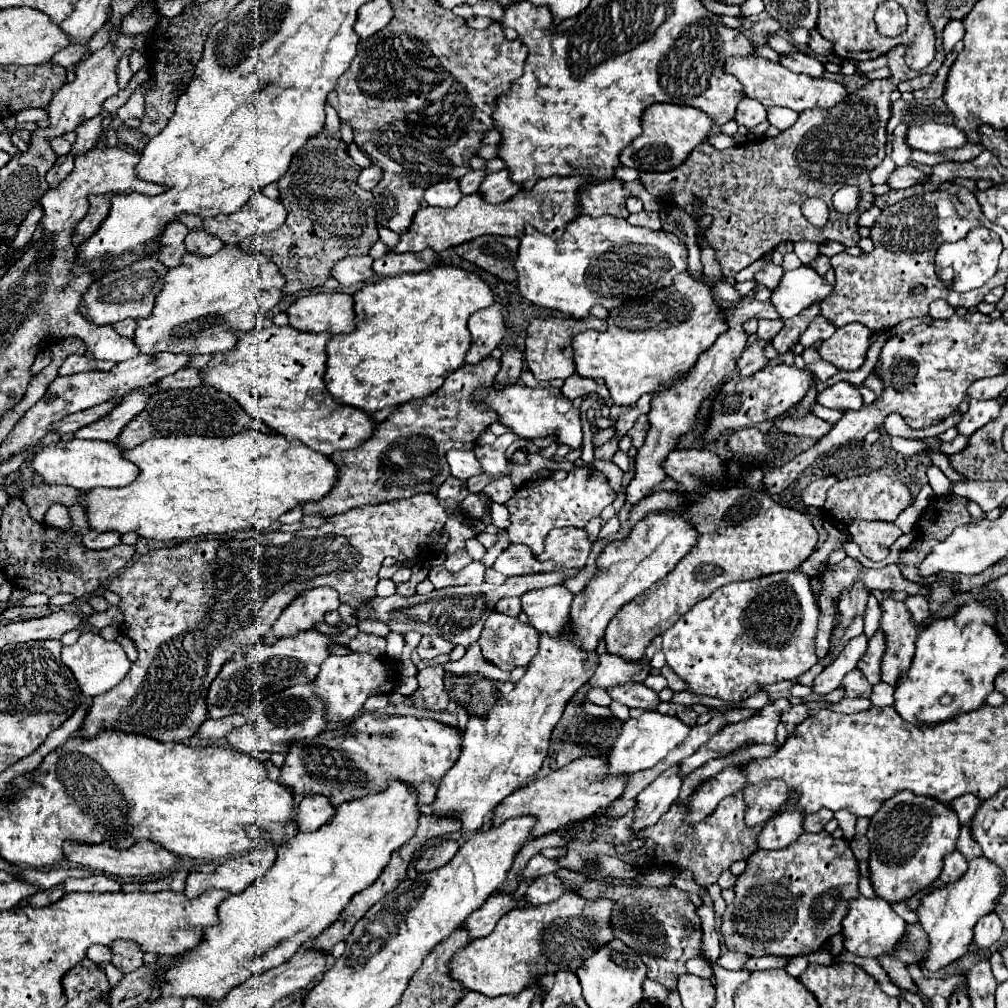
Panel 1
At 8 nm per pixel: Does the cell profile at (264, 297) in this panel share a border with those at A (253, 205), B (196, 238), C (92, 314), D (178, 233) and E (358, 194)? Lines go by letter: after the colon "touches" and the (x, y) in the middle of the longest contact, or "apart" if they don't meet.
A: touches (231, 244)
B: touches (204, 256)
C: touches (155, 298)
D: touches (179, 262)
E: touches (272, 264)

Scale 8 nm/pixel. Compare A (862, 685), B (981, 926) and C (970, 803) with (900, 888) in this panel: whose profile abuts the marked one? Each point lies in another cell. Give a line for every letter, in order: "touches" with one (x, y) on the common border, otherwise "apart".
A: apart
B: apart
C: touches (955, 814)

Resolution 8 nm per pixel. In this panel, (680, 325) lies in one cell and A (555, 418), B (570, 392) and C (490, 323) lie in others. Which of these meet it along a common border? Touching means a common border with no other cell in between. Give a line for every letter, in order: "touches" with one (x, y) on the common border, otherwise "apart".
A: apart
B: touches (595, 380)
C: apart

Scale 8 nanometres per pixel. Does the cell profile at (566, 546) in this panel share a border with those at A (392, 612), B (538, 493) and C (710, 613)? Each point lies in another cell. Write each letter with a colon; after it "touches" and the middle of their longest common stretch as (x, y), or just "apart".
A: touches (568, 568)
B: touches (556, 529)
C: apart

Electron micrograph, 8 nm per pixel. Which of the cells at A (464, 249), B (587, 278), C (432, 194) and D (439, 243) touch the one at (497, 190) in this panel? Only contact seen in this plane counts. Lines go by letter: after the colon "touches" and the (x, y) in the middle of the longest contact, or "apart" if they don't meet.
A: apart
B: apart
C: apart
D: touches (495, 203)

